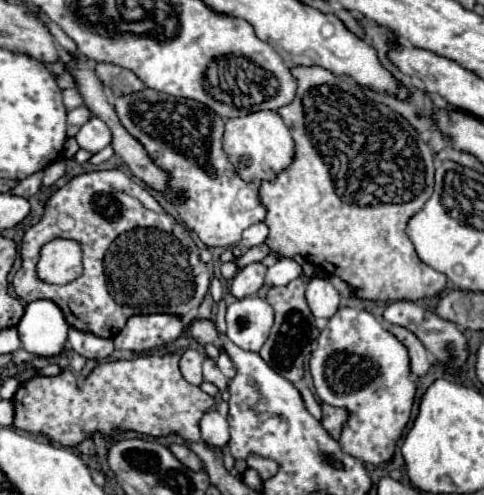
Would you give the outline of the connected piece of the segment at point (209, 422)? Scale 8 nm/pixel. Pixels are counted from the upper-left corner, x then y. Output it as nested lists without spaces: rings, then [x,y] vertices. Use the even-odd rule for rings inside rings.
[[[215,409],[207,411],[201,419],[201,437],[211,447],[225,447],[229,443],[229,423]]]

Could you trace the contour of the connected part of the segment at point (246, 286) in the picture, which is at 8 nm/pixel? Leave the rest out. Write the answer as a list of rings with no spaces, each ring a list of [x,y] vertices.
[[[251,263],[243,267],[231,281],[231,295],[235,299],[243,299],[249,295],[255,295],[263,287],[263,277],[265,277],[265,267],[261,263]]]

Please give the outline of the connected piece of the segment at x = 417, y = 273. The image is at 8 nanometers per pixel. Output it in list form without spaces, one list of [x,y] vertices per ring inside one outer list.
[[[295,67],[291,69],[293,77],[297,77],[297,97],[293,99],[293,105],[287,105],[285,109],[279,109],[279,115],[283,117],[285,125],[291,129],[293,141],[295,141],[295,161],[289,169],[285,169],[285,173],[279,173],[275,181],[271,183],[263,183],[259,189],[259,199],[261,205],[267,209],[267,217],[265,217],[265,225],[269,227],[269,237],[267,237],[267,247],[271,253],[279,253],[281,257],[295,257],[301,255],[305,257],[309,263],[331,263],[335,267],[335,275],[341,277],[353,291],[353,295],[357,299],[371,299],[371,301],[399,301],[399,299],[407,299],[407,301],[417,301],[417,299],[433,299],[437,297],[445,285],[447,285],[447,275],[431,269],[429,265],[425,265],[419,257],[417,251],[407,235],[407,221],[419,213],[423,209],[423,205],[429,201],[429,197],[433,195],[433,185],[435,185],[435,161],[433,161],[433,151],[431,147],[421,141],[419,137],[413,135],[413,129],[409,129],[409,133],[403,135],[403,129],[409,127],[409,123],[395,111],[391,111],[387,105],[369,99],[353,81],[349,81],[347,77],[337,77],[331,71],[323,69],[323,67]]]

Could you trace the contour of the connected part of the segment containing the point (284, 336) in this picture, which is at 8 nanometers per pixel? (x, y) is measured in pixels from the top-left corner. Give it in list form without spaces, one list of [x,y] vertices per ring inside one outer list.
[[[301,279],[291,281],[283,287],[271,287],[267,293],[269,305],[275,309],[275,325],[271,329],[269,339],[261,347],[259,355],[263,361],[275,369],[279,375],[283,375],[291,383],[299,383],[305,373],[305,357],[311,353],[311,325],[313,325],[313,313],[307,307],[305,301],[305,283]]]

